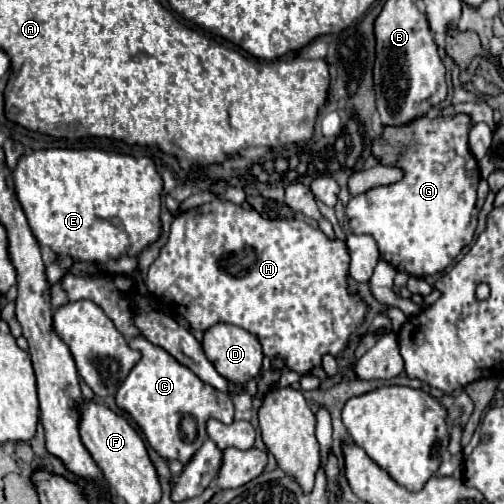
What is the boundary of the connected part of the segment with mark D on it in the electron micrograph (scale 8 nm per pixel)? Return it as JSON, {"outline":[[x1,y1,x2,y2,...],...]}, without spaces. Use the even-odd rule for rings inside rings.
{"outline":[[232,324,212,326,210,330,204,332,202,346,204,346,204,352,206,352,208,360,214,364,214,368,232,382,246,384,246,382,250,382,252,378,256,378,260,374,262,360,264,360,260,340,254,334,250,334,248,330,240,328,240,326,232,326]]}

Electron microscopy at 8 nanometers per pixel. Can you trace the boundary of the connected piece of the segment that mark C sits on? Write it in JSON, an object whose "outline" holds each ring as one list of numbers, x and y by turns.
{"outline":[[136,336,130,348,140,350,140,362,130,370,128,378,116,392,116,406,132,416,148,444,166,460,180,460,186,464,206,440,206,420,216,418,226,424,234,418,234,404,226,392,218,392,204,384,192,370,182,366,164,348,150,344,146,338]]}

